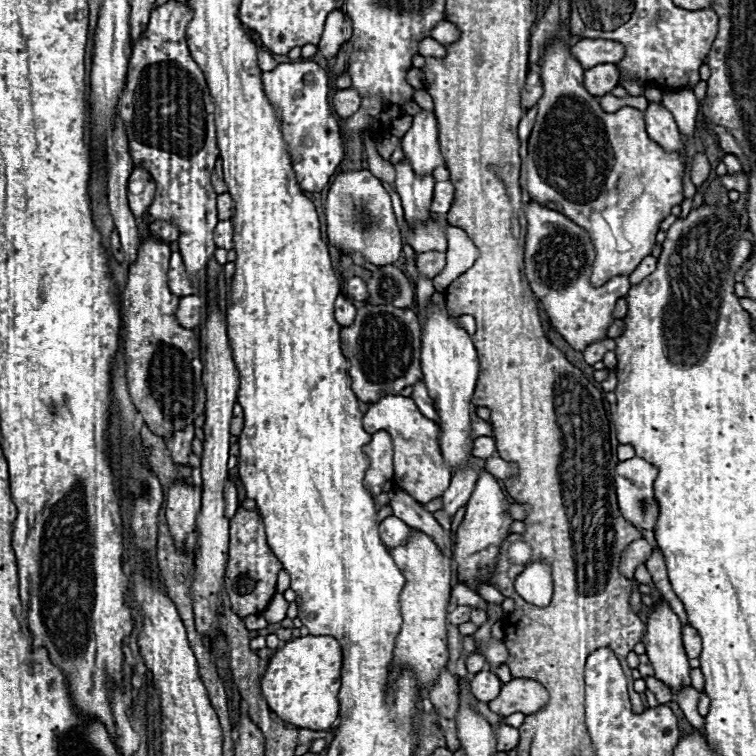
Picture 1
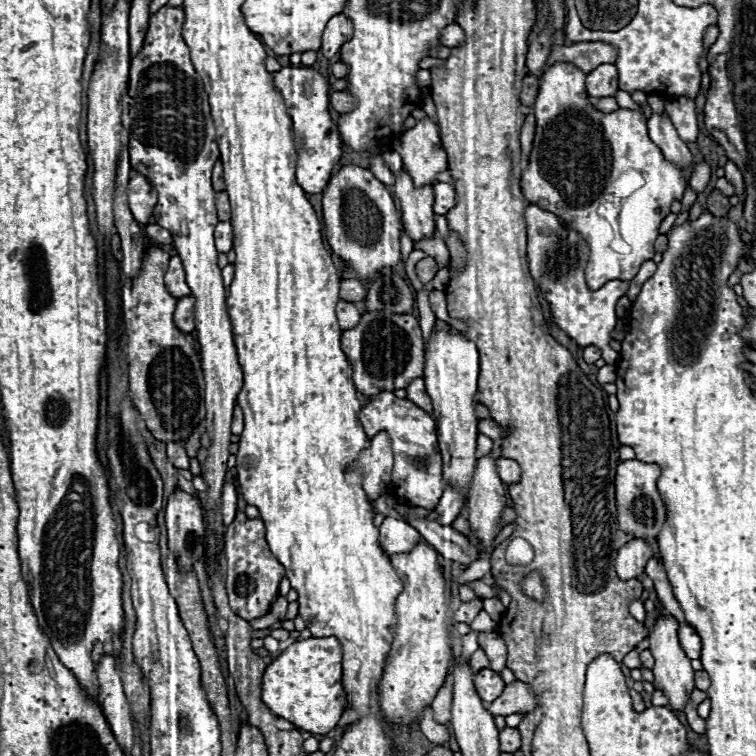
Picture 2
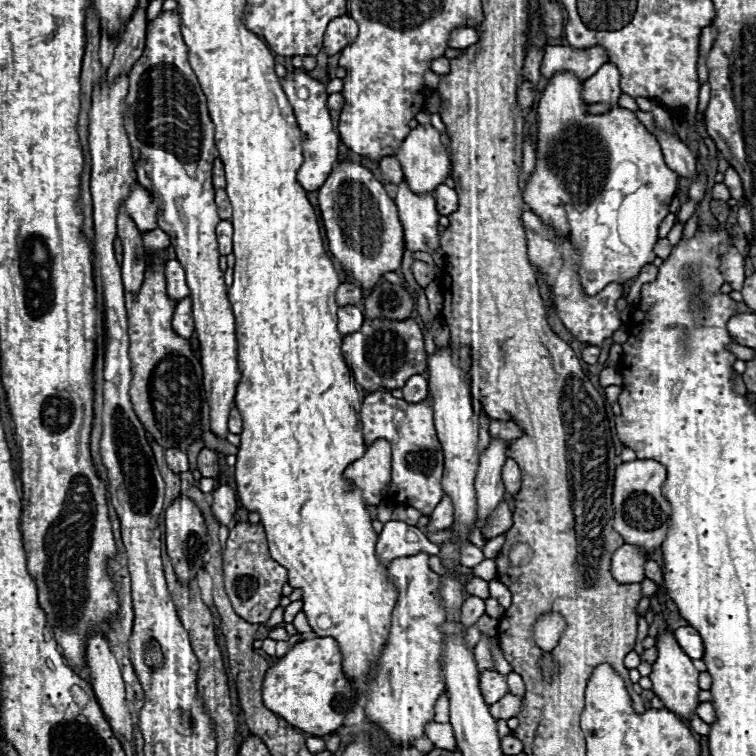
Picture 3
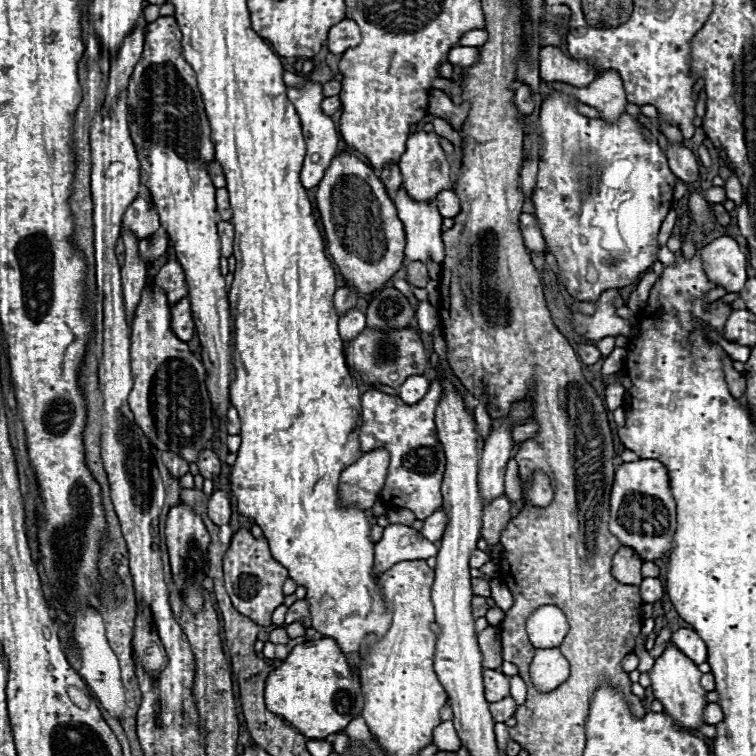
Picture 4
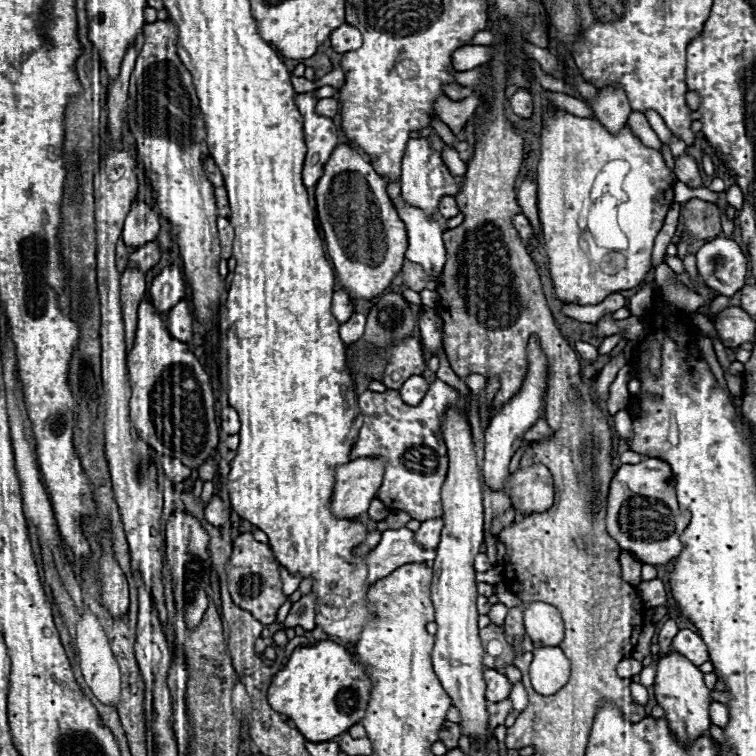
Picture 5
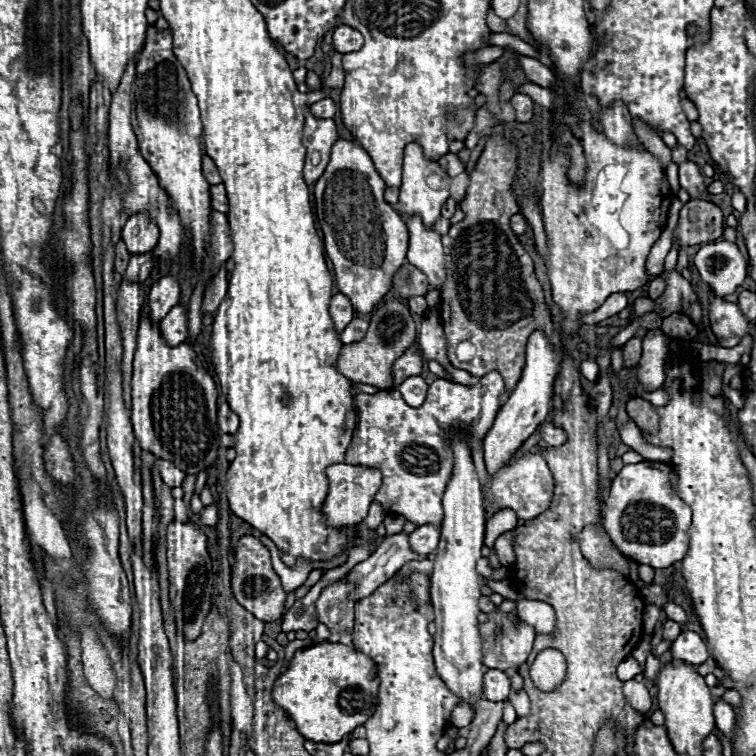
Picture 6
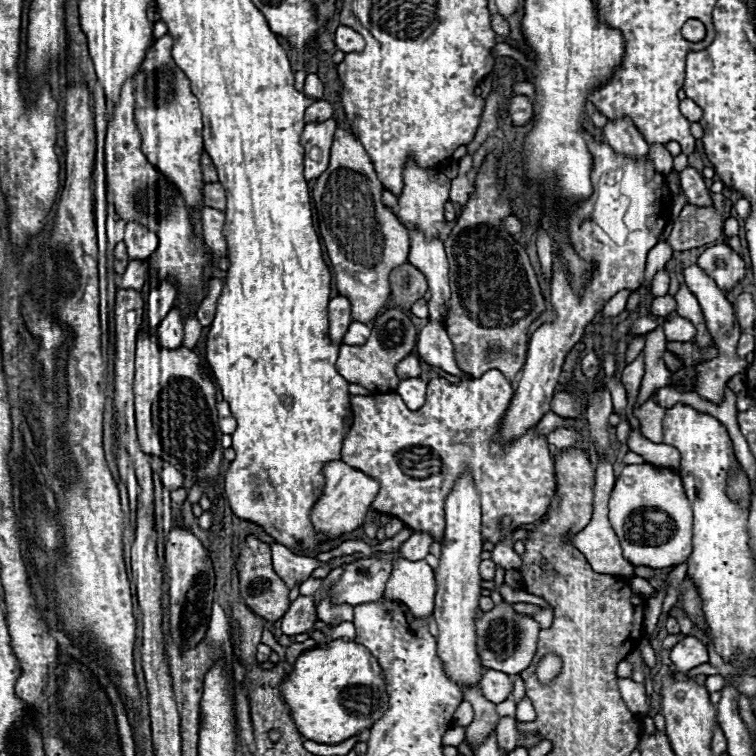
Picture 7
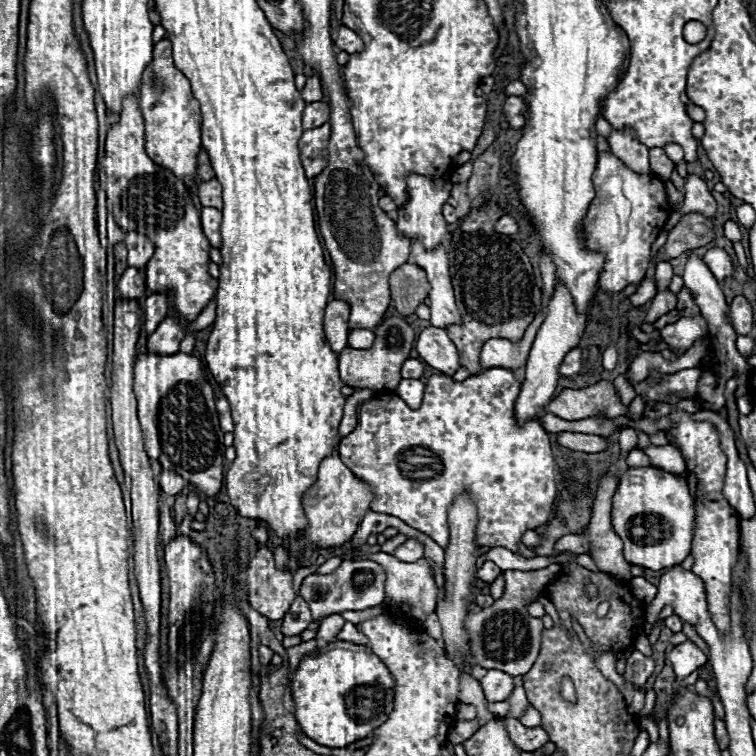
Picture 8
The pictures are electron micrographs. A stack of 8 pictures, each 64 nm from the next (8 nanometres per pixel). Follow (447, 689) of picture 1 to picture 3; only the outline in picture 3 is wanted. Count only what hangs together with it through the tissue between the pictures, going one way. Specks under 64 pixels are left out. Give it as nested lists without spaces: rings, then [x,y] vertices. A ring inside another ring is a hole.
[[[442,694],[440,696],[440,700],[436,702],[436,716],[434,716],[434,720],[436,722],[448,722],[448,696],[446,694]]]

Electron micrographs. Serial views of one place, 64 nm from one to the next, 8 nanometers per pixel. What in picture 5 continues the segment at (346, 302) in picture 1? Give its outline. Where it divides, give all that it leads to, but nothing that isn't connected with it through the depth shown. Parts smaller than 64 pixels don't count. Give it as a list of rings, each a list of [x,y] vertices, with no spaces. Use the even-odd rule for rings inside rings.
[[[352,314],[352,318],[340,326],[342,340],[346,344],[360,340],[360,336],[364,334],[364,326],[366,326],[366,316],[364,314]]]

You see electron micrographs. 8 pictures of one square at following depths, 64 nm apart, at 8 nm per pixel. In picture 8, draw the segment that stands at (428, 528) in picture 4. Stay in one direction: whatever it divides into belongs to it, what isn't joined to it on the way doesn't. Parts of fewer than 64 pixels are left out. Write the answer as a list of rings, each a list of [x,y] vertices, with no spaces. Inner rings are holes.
[[[406,540],[406,544],[398,546],[392,556],[400,562],[416,562],[422,558],[422,544],[418,544],[416,540]]]

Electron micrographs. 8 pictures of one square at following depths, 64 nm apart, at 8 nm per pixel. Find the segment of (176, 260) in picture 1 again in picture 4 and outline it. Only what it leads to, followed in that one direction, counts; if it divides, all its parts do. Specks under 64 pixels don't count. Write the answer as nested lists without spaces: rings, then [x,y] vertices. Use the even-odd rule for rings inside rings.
[[[168,262],[166,266],[162,266],[160,272],[154,278],[154,286],[164,290],[170,306],[180,302],[184,296],[188,296],[188,288],[186,288],[186,282],[184,282],[184,272],[182,272],[178,262]]]

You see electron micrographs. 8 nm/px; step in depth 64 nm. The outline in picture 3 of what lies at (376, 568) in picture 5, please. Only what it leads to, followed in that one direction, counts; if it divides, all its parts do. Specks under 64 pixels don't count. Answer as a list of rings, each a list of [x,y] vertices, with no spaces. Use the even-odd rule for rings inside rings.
[[[390,520],[384,524],[384,530],[378,536],[376,544],[376,554],[384,566],[388,566],[396,558],[416,556],[420,552],[440,555],[440,548],[434,542],[430,542],[426,534],[416,526],[408,526],[398,520]]]

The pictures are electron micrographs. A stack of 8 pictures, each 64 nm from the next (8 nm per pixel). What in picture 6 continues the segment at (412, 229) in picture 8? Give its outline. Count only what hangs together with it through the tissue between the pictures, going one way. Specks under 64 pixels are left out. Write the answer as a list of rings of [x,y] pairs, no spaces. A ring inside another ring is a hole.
[[[408,144],[404,148],[404,166],[402,166],[402,186],[400,186],[400,214],[418,216],[426,228],[434,228],[434,222],[440,218],[440,210],[444,202],[450,198],[450,182],[452,178],[438,166],[438,162],[426,160],[422,148],[416,144]]]

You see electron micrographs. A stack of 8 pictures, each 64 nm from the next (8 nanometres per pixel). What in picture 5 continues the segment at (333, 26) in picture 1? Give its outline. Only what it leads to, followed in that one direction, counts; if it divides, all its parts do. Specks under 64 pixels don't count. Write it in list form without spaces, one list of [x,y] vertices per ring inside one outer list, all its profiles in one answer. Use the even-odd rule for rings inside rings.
[[[342,24],[330,34],[330,42],[338,54],[344,54],[344,52],[352,52],[352,48],[362,46],[362,34],[358,28],[350,24]]]

